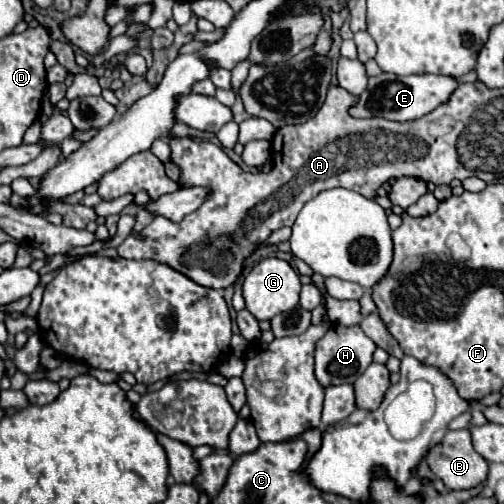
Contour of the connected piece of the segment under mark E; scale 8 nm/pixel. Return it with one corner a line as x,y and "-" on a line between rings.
381,73
377,77
369,79
367,89
361,93
359,103
349,109
353,117
385,117
391,121
413,121
427,113
431,113
435,107
447,103
451,97
451,91
455,91
459,83
453,77
447,75
409,75
399,77
391,73

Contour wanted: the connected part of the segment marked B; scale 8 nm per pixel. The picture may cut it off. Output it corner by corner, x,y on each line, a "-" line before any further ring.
469,429
447,431
427,453
427,463
449,491
473,489
489,475
489,463
473,449

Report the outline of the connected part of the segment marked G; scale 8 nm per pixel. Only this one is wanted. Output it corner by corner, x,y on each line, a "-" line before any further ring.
275,257
263,259
243,279
243,297
245,297
247,309
257,321
271,321
275,315
289,311
299,303
299,293
301,293
299,275
283,259
275,259

